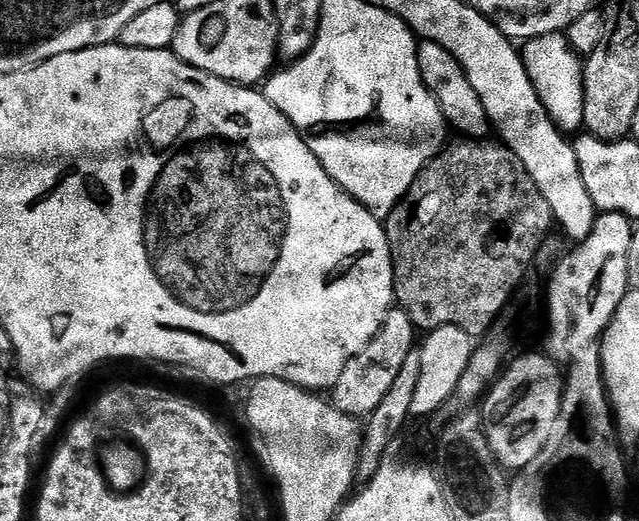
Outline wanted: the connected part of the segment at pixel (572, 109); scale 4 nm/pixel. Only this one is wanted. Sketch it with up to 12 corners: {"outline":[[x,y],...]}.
{"outline":[[564,33],[528,39],[525,67],[562,132],[583,120],[583,58]]}

